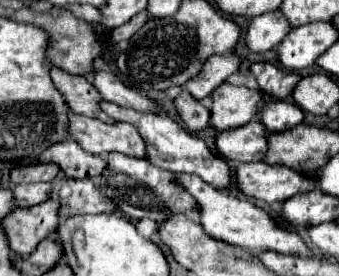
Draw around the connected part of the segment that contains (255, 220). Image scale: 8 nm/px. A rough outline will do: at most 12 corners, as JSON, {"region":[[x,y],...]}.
{"region":[[174,173],[210,237],[248,251],[314,257],[252,201]]}

